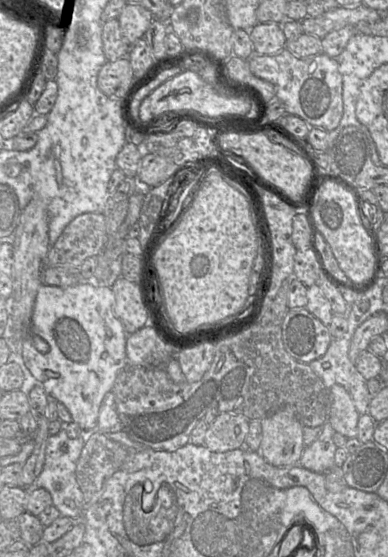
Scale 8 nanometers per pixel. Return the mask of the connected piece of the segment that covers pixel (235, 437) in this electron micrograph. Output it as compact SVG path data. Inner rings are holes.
M220 413L208 426L204 445L212 452L245 448L249 421L241 414Z

